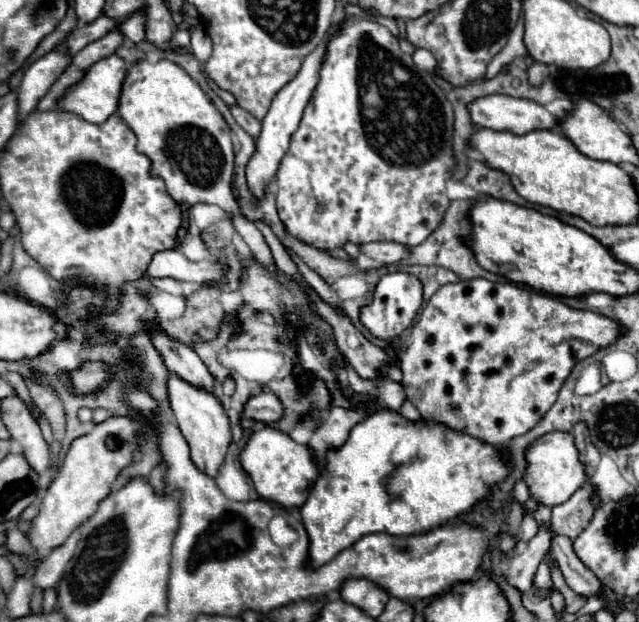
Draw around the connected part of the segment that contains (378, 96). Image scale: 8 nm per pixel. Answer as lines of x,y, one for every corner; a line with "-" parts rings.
346,18
342,24
342,30
328,42
328,54
324,60
324,66
320,70
320,82
310,98
310,104
304,112
304,118
300,122
300,128
294,132
290,148
286,156
280,162
278,174
276,174
276,206
278,216
286,228
286,232
294,238
298,238
304,244
310,244
318,250
330,252
334,248
344,248
346,242
352,244
366,244
366,242
398,242
406,246
420,246
442,222
450,200
446,196
446,182
452,178
456,170
456,158
452,150
452,134
454,134
454,110
448,102
444,90
432,80
432,76
424,70
418,70
412,62
412,56
402,52
398,40
392,36
388,28
382,24
368,20
368,18

